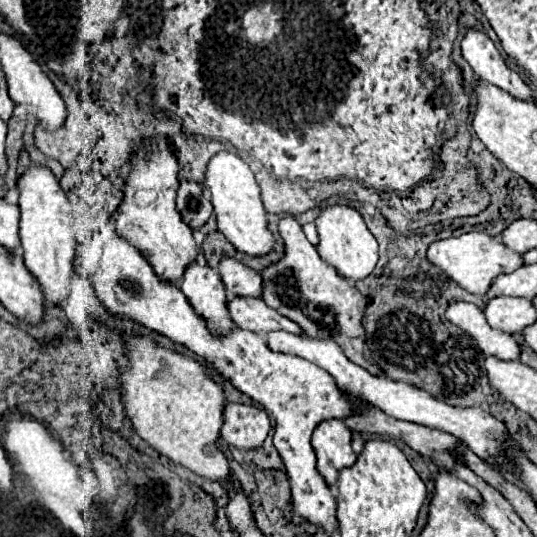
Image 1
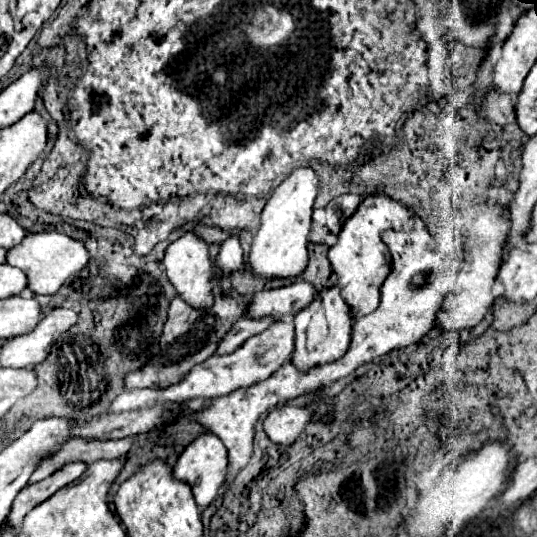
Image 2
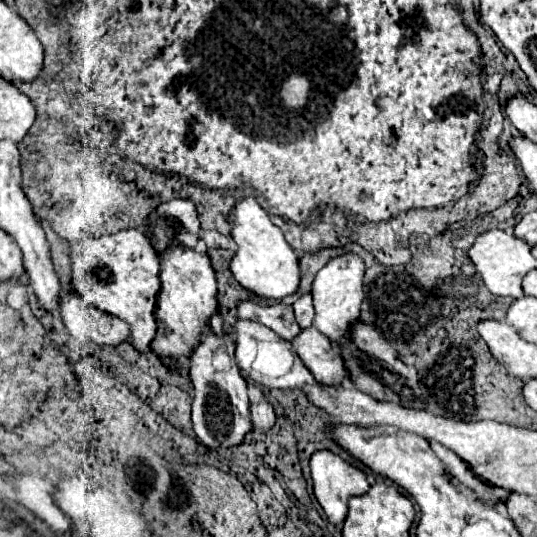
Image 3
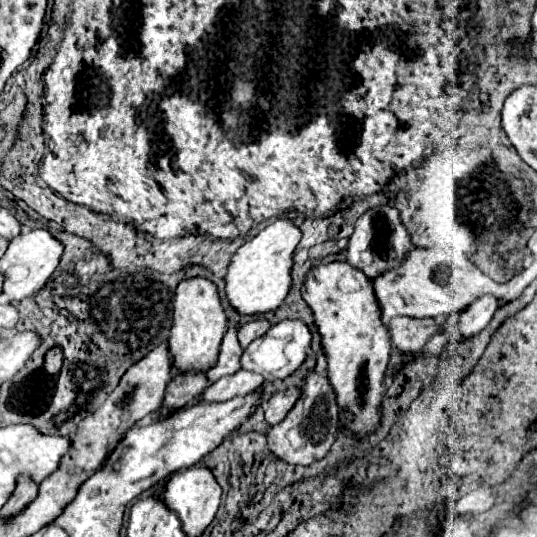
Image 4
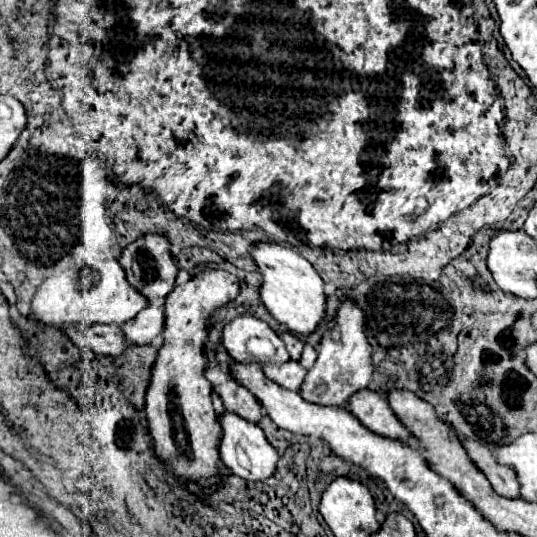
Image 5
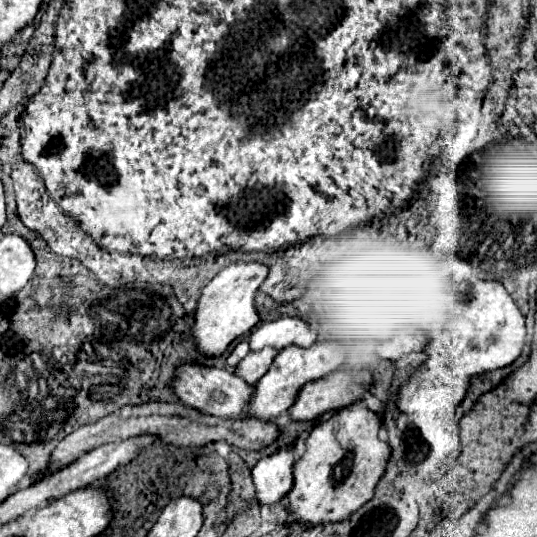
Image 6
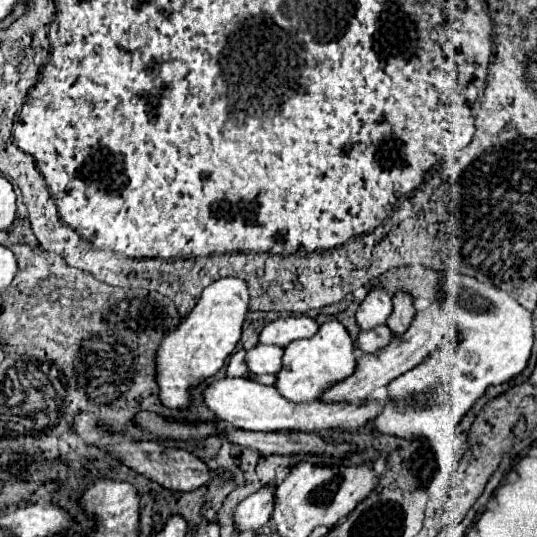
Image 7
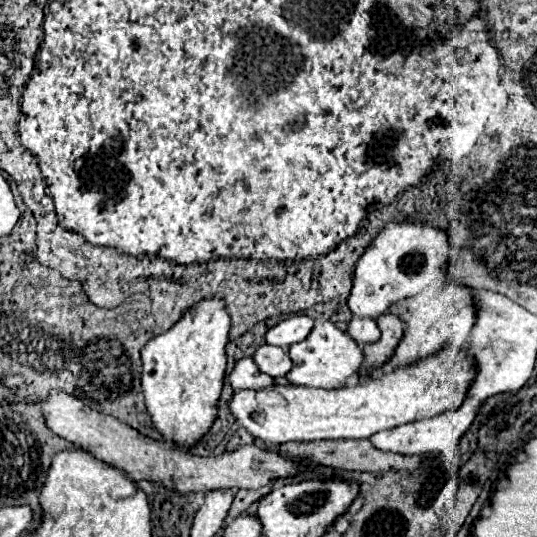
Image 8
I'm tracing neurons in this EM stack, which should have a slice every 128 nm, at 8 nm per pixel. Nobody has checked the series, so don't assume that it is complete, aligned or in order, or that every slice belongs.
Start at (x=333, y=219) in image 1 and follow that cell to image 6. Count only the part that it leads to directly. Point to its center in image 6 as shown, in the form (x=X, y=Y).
(x=215, y=391)

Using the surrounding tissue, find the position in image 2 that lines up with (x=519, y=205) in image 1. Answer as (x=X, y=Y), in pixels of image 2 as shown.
(x=17, y=205)

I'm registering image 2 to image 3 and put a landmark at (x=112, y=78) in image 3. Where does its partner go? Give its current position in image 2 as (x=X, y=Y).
(x=424, y=78)

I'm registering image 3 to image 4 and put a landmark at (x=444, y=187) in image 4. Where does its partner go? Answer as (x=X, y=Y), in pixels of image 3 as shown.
(x=92, y=187)

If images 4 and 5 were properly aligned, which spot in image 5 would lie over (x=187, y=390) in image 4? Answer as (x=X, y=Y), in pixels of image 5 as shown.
(x=349, y=390)

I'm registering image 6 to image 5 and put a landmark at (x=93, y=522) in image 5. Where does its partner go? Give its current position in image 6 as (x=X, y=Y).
(x=443, y=522)

